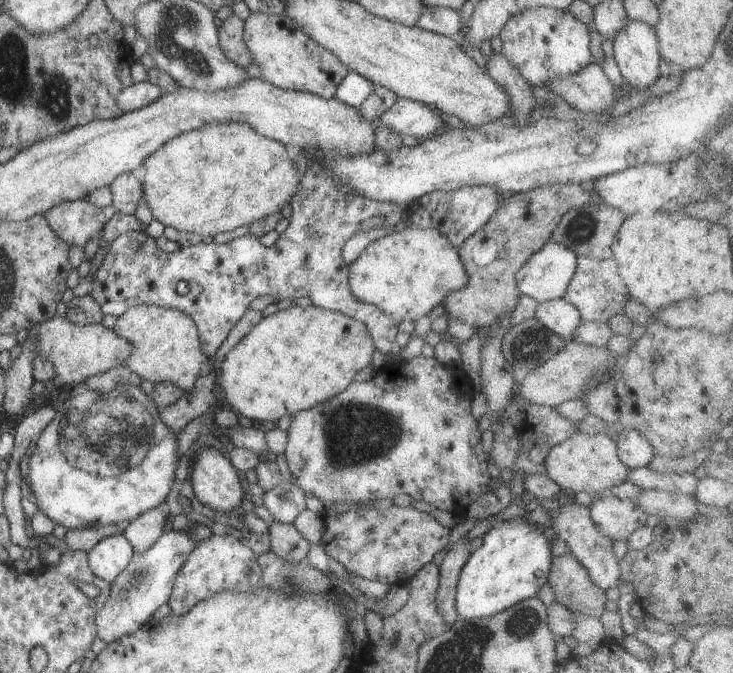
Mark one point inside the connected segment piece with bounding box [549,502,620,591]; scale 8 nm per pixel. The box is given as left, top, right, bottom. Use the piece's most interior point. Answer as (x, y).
(573, 523)

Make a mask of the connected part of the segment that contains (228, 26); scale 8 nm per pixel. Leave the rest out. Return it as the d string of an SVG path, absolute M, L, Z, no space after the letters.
M230 16L219 28L219 46L224 55L240 69L248 69L253 57L243 40L245 21L238 16Z

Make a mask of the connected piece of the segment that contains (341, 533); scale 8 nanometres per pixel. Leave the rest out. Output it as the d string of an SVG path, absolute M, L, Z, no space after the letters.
M392 501L350 512L328 509L323 512L323 524L325 532L319 544L330 559L339 562L350 575L391 586L410 583L416 572L432 563L450 536L450 530L430 514L411 506L401 508Z

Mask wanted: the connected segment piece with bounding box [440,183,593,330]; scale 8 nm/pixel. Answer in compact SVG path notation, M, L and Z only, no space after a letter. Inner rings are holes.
M553 184L541 186L540 188L531 189L524 193L514 193L510 199L502 201L498 211L480 228L476 230L458 249L459 260L464 264L469 281L458 291L451 291L440 303L444 307L445 314L448 317L455 317L461 322L467 323L478 329L490 328L496 326L499 320L506 314L512 313L517 306L520 294L517 290L516 274L518 270L528 261L538 249L542 248L552 234L554 228L562 215L568 212L570 208L578 208L582 204L586 204L593 198L592 193L587 189L586 185L577 184ZM482 240L494 240L498 244L498 260L486 264L486 266L478 266L472 258L472 250L478 242Z

